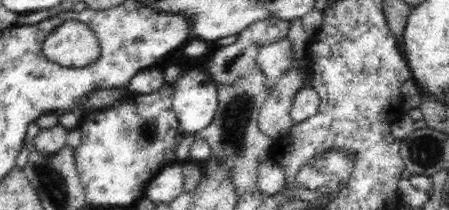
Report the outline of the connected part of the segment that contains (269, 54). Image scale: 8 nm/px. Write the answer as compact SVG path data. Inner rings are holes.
M288 38L259 46L258 67L263 71L265 77L265 90L267 93L277 80L281 80L283 72L287 72L294 66L293 47Z

